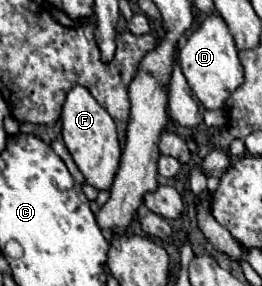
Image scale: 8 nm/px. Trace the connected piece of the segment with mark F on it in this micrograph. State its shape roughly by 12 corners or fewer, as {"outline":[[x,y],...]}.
{"outline":[[84,86],[62,106],[62,138],[86,182],[110,190],[116,124]]}

